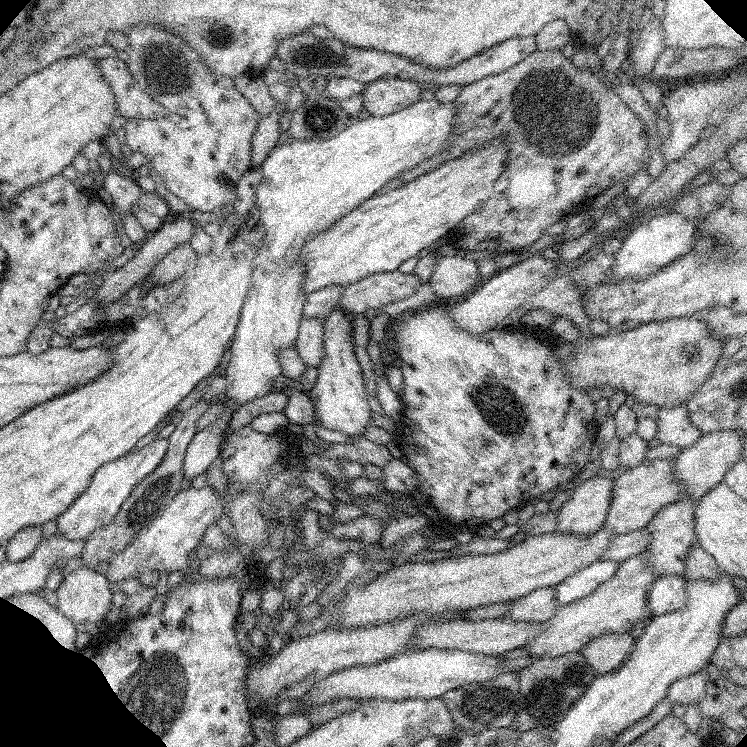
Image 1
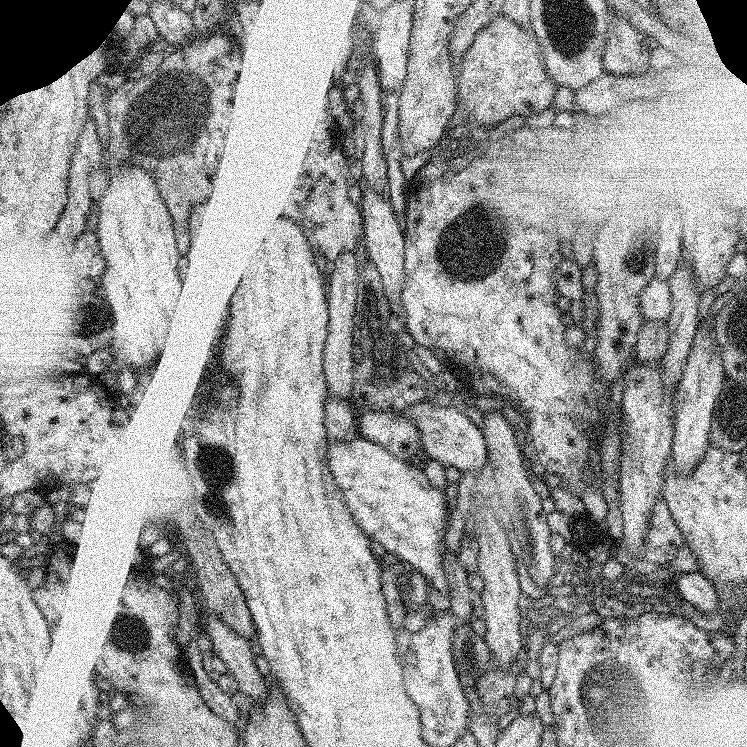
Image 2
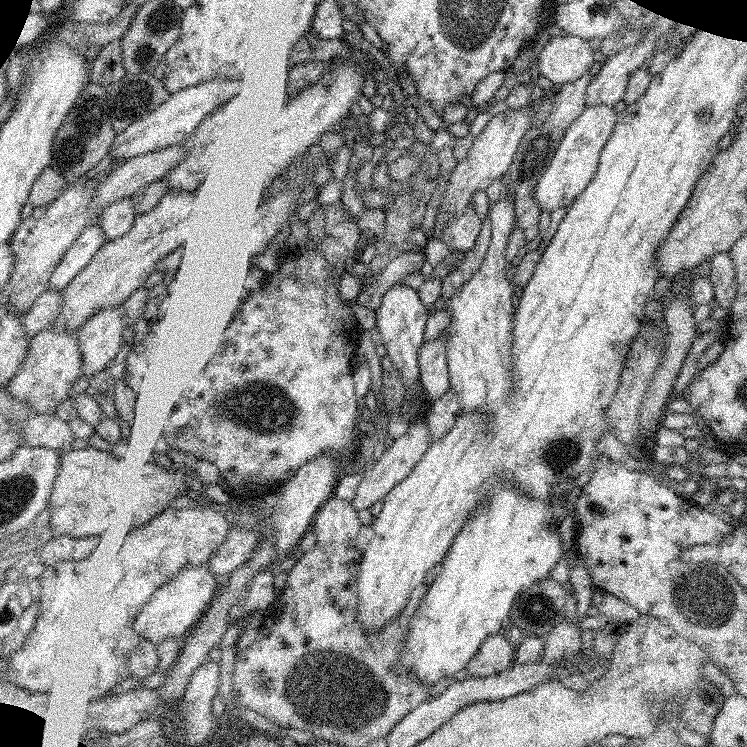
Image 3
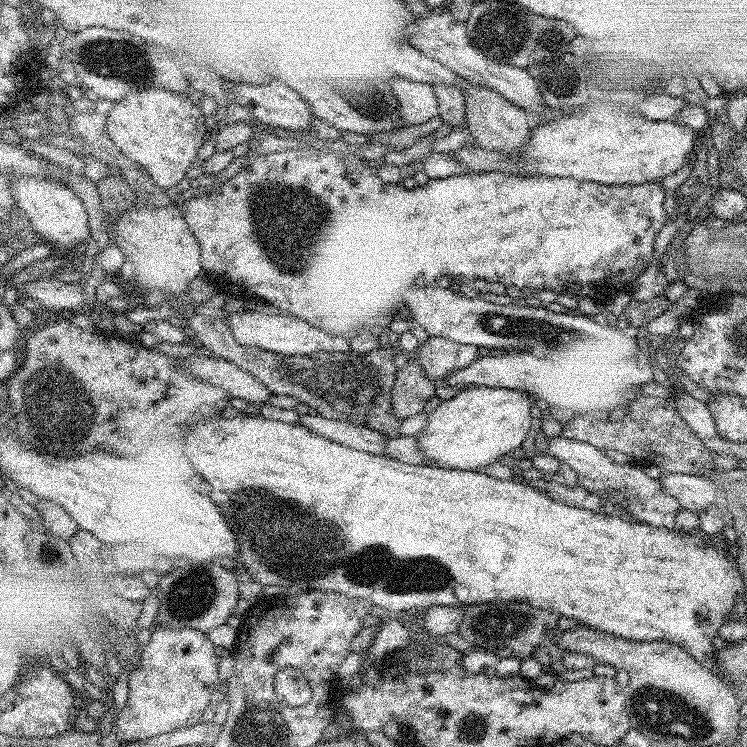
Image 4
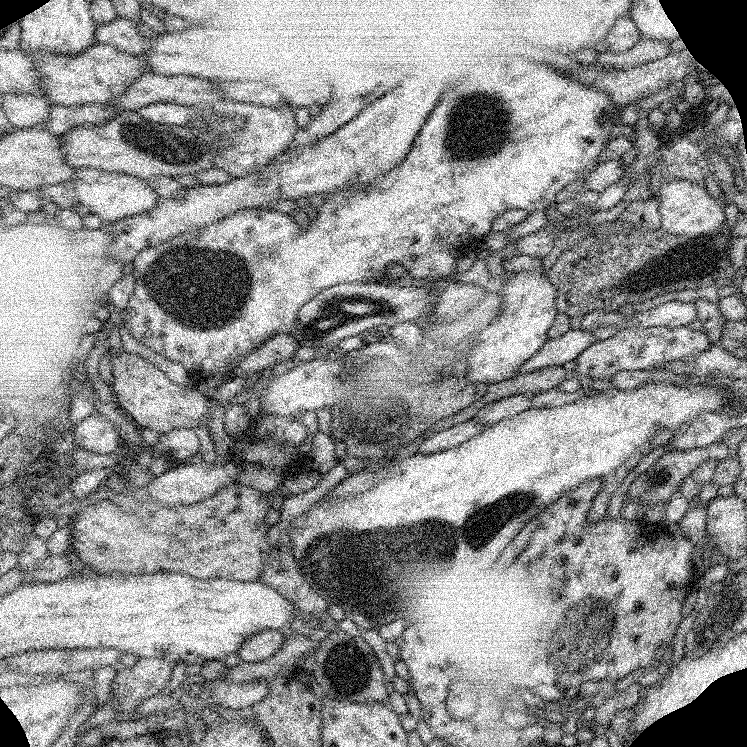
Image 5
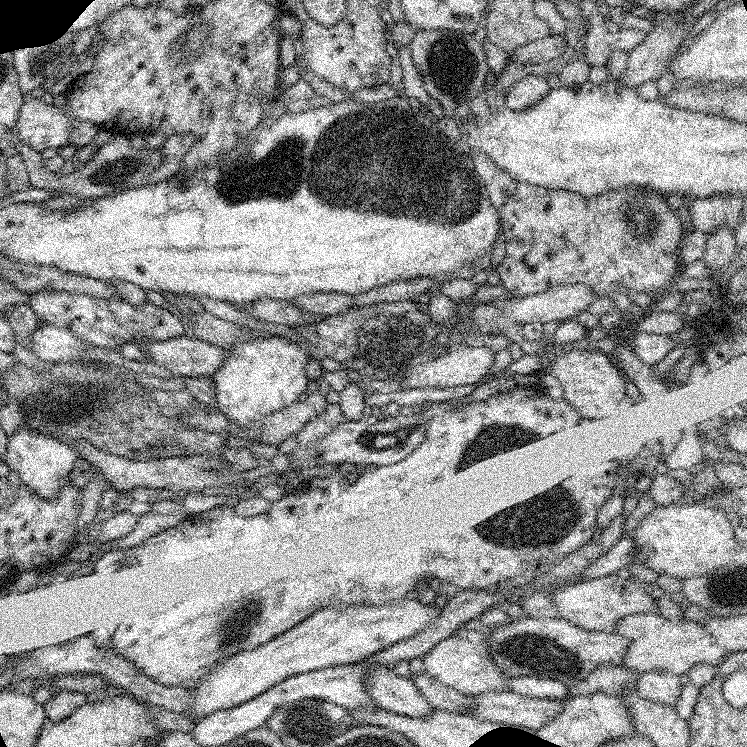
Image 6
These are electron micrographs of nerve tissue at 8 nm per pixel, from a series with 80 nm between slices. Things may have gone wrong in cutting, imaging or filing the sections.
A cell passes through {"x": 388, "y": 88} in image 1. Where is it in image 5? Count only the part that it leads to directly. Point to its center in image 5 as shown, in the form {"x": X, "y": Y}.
{"x": 267, "y": 642}

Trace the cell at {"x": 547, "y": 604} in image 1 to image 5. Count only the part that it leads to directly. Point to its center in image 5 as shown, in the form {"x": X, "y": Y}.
{"x": 248, "y": 135}

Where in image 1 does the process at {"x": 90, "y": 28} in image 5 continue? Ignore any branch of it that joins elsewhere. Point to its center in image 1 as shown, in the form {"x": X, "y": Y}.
{"x": 727, "y": 531}

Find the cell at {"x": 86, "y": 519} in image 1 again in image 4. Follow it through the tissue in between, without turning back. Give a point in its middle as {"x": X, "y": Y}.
{"x": 642, "y": 495}

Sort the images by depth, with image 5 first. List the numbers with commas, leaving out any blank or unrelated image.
5, 6, 4, 2, 3, 1

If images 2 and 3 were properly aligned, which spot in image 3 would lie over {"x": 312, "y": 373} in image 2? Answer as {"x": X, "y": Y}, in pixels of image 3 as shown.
{"x": 437, "y": 454}

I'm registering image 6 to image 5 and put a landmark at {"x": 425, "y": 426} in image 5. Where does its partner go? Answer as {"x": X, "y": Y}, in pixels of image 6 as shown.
{"x": 333, "y": 319}

